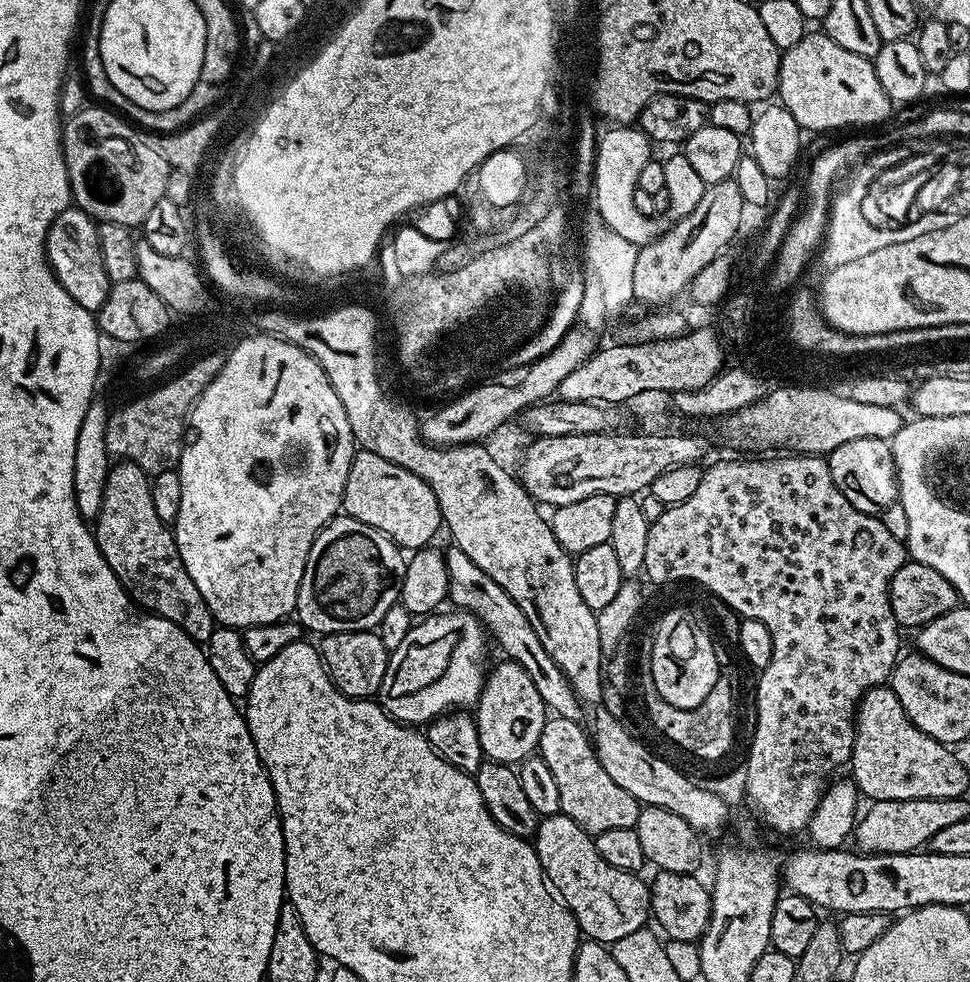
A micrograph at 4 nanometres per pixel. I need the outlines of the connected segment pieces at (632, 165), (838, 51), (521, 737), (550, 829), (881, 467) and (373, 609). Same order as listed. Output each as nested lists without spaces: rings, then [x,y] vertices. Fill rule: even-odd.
[[[617,125],[609,129],[609,132],[601,131],[596,142],[596,162],[593,166],[590,196],[610,231],[632,244],[645,245],[655,240],[666,228],[665,222],[655,220],[655,215],[638,210],[634,202],[638,174],[652,158],[653,145],[639,127]]]
[[[809,31],[802,42],[783,49],[778,74],[778,100],[794,114],[801,129],[812,132],[828,132],[831,128],[856,128],[859,124],[880,124],[894,109],[894,102],[882,90],[882,82],[878,82],[878,74],[873,61],[862,58],[858,54],[850,54],[850,50],[842,50],[838,42],[830,42],[823,31]]]
[[[501,659],[496,669],[487,673],[480,699],[474,705],[478,742],[485,757],[499,764],[519,765],[520,761],[537,751],[546,719],[546,705],[538,686],[515,660]]]
[[[569,816],[543,817],[536,828],[534,847],[540,859],[539,871],[544,873],[559,899],[567,904],[587,939],[611,946],[618,938],[626,938],[626,934],[634,934],[634,930],[649,923],[652,910],[649,881],[605,862],[602,854],[598,854],[595,839]]]
[[[858,438],[827,453],[826,459],[834,478],[834,486],[838,486],[838,490],[842,490],[842,494],[846,494],[848,501],[858,510],[880,514],[884,508],[897,503],[896,466],[892,461],[889,441]]]
[[[347,514],[337,515],[328,521],[316,536],[316,541],[310,546],[310,554],[306,558],[306,570],[302,574],[302,582],[298,586],[298,598],[296,599],[295,619],[298,621],[301,629],[312,632],[320,632],[319,634],[327,634],[330,632],[366,632],[375,629],[382,622],[382,614],[386,614],[386,610],[390,610],[390,606],[394,606],[400,599],[400,587],[402,586],[402,578],[406,574],[406,556],[400,545],[395,544],[386,534],[379,532],[374,526],[366,526],[366,522],[358,522],[353,516]]]

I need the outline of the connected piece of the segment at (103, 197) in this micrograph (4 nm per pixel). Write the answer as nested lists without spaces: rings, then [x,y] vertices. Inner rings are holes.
[[[85,106],[80,112],[67,117],[62,124],[64,161],[66,162],[66,170],[68,171],[68,181],[72,187],[72,199],[75,207],[80,208],[86,215],[92,217],[92,219],[97,222],[114,222],[115,224],[121,224],[127,228],[135,229],[137,226],[143,225],[146,214],[150,214],[150,210],[154,210],[154,206],[158,206],[158,202],[165,199],[164,191],[166,190],[166,182],[168,181],[168,173],[170,169],[166,162],[166,158],[162,158],[162,154],[158,154],[158,150],[154,150],[154,146],[150,146],[148,136],[145,135],[139,127],[133,126],[123,115],[117,114],[107,107],[96,107],[100,108]]]

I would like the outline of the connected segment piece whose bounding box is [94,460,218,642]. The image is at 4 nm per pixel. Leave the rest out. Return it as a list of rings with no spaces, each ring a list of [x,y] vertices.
[[[121,460],[109,467],[106,490],[102,494],[102,510],[94,521],[94,535],[102,558],[106,558],[110,570],[114,570],[120,584],[141,608],[153,616],[174,622],[174,626],[181,628],[194,641],[208,641],[212,631],[218,627],[216,619],[206,598],[198,594],[194,578],[186,574],[173,529],[164,524],[154,510],[148,473],[134,466],[134,462]]]

